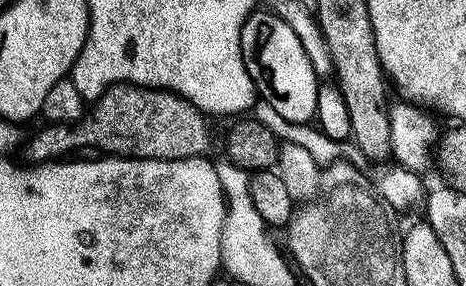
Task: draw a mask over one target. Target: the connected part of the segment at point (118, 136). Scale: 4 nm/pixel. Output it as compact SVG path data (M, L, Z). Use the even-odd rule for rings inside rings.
M114 84L103 91L97 101L89 106L88 112L73 124L46 123L30 138L25 138L27 162L53 163L65 158L74 144L91 145L94 149L102 149L103 154L116 157L143 157L157 161L184 161L187 157L201 157L210 145L210 133L206 130L207 114L194 106L190 101L177 93L165 89L142 88L138 85Z

